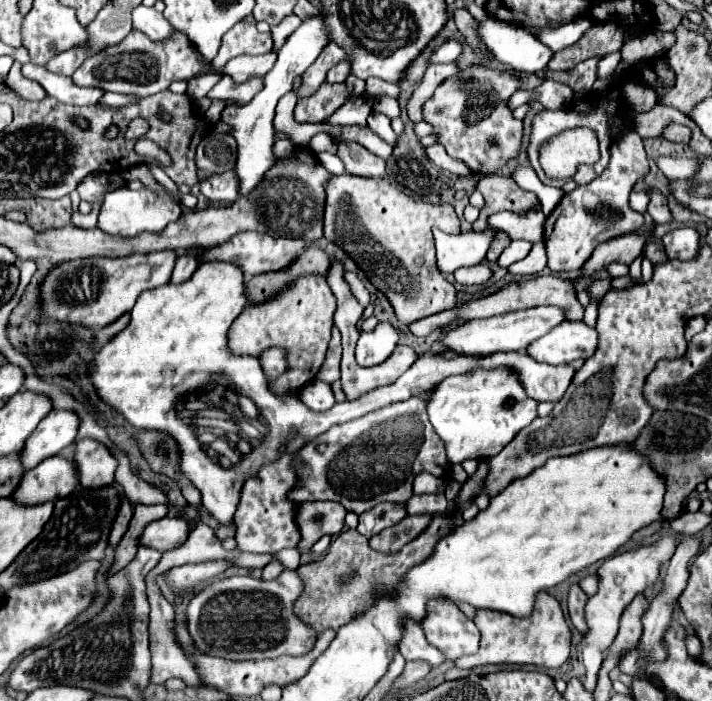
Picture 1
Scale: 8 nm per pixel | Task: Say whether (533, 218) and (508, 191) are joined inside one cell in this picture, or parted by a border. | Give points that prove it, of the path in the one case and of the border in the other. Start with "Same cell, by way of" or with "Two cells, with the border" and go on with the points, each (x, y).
Two cells, with the border (490, 227), (487, 222), (487, 218), (490, 215), (504, 211), (511, 211), (522, 214), (525, 213), (532, 205), (535, 205), (535, 202), (539, 202)

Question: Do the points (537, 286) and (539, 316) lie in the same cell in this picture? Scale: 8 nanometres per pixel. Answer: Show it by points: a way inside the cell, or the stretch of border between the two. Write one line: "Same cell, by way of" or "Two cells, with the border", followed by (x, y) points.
Two cells, with the border (462, 323), (502, 316), (506, 313), (541, 306), (556, 306), (563, 309), (565, 320)

